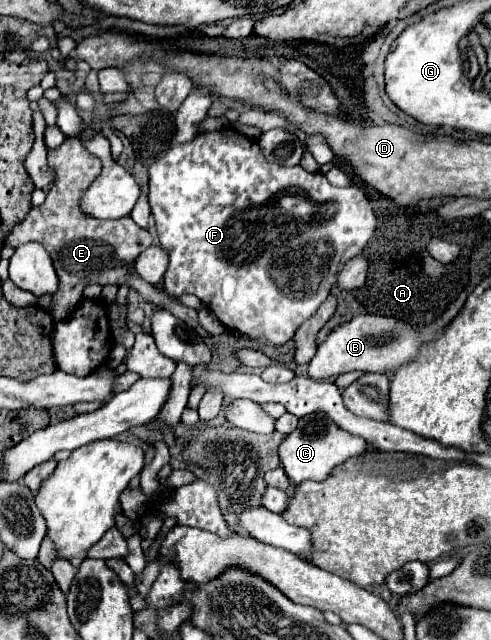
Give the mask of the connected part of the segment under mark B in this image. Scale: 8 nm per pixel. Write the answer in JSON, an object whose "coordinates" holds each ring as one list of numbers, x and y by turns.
{"coordinates":[[357,315,349,323,335,327,325,341,317,345,317,353,309,363,309,377,329,379,347,371,361,369,365,373,383,373,387,369,399,369,413,361,419,353,421,341,407,323,385,315]]}

